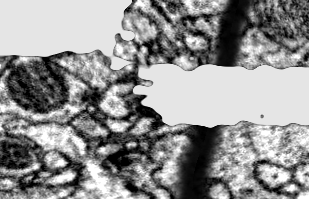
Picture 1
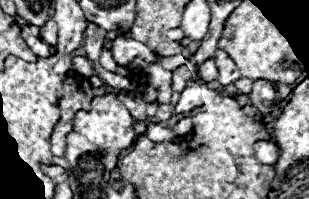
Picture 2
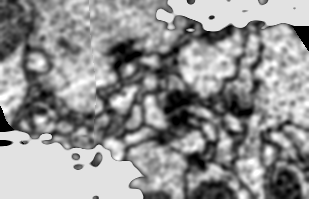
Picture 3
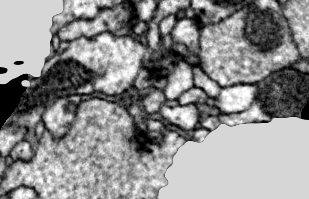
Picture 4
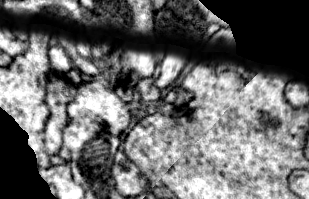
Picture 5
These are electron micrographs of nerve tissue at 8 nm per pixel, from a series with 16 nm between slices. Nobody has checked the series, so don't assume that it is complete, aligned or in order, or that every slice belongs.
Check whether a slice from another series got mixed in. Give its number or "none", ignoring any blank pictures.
none

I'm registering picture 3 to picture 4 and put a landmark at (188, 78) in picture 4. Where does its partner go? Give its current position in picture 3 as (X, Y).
(153, 122)

